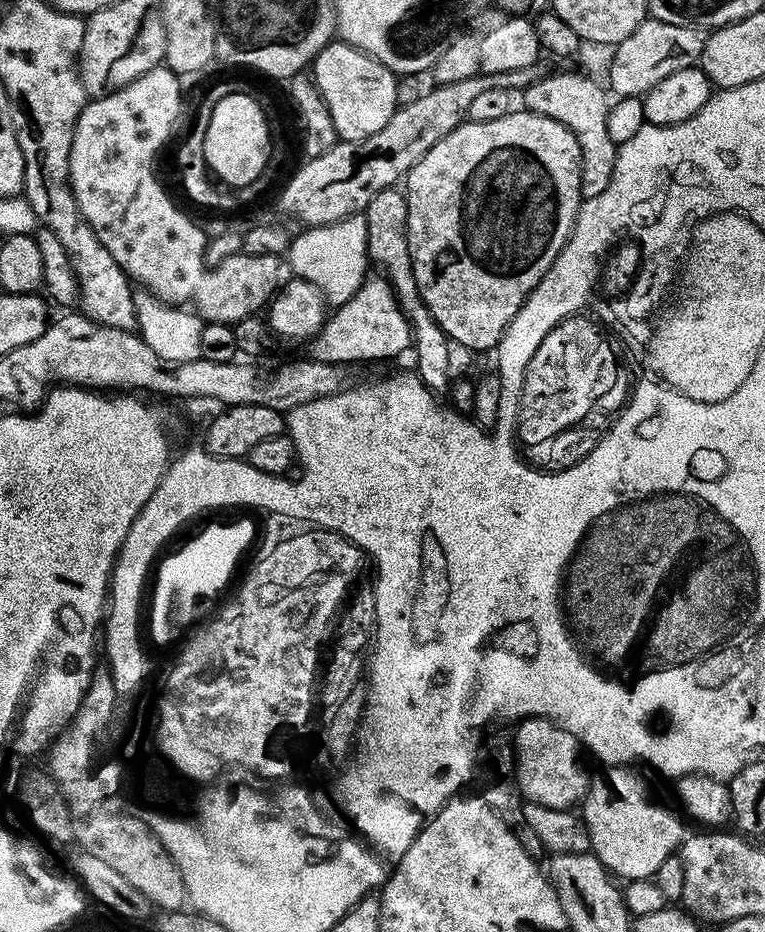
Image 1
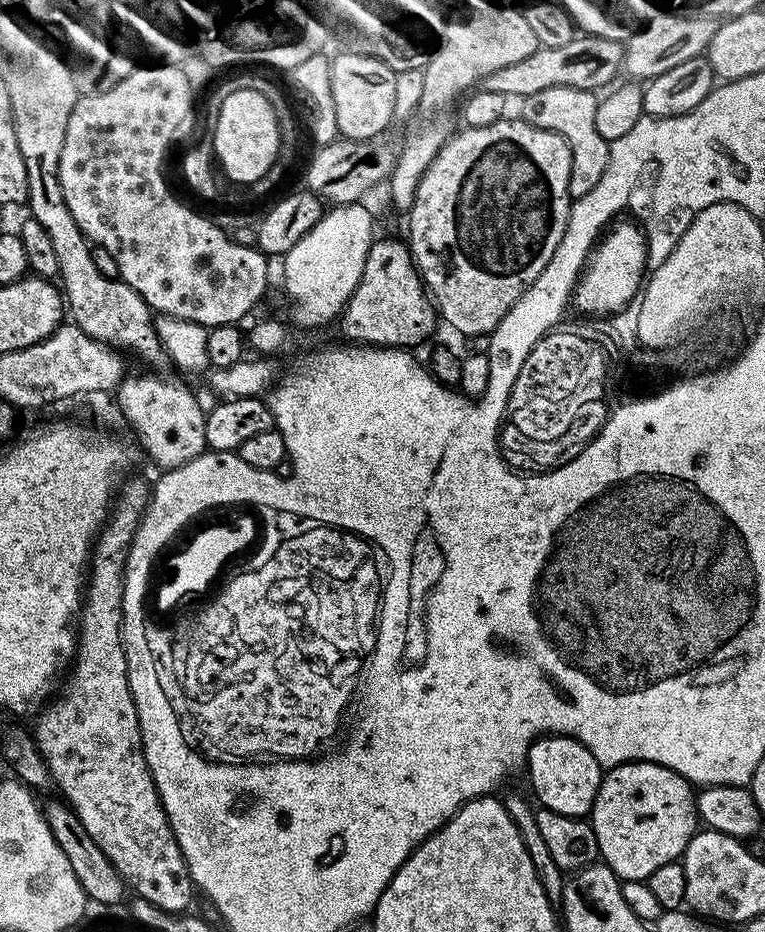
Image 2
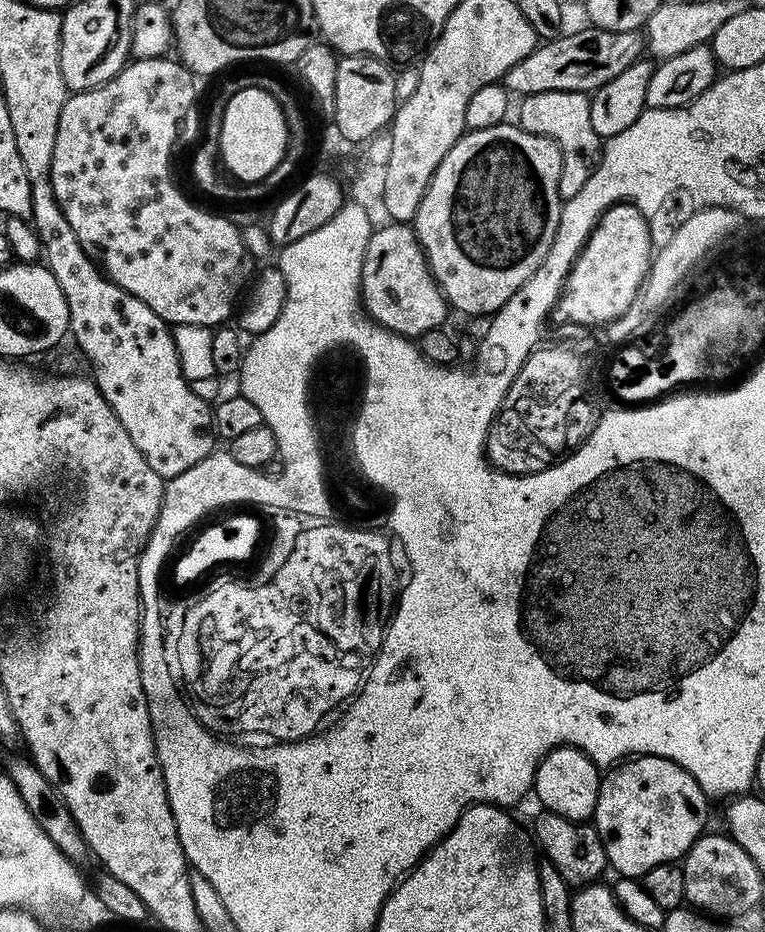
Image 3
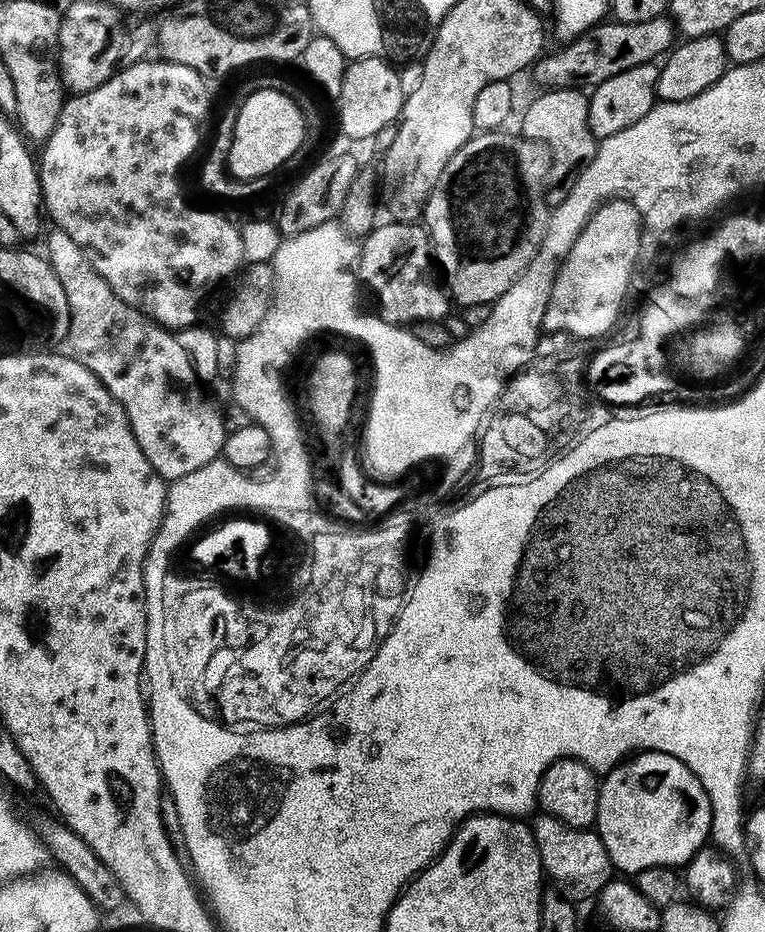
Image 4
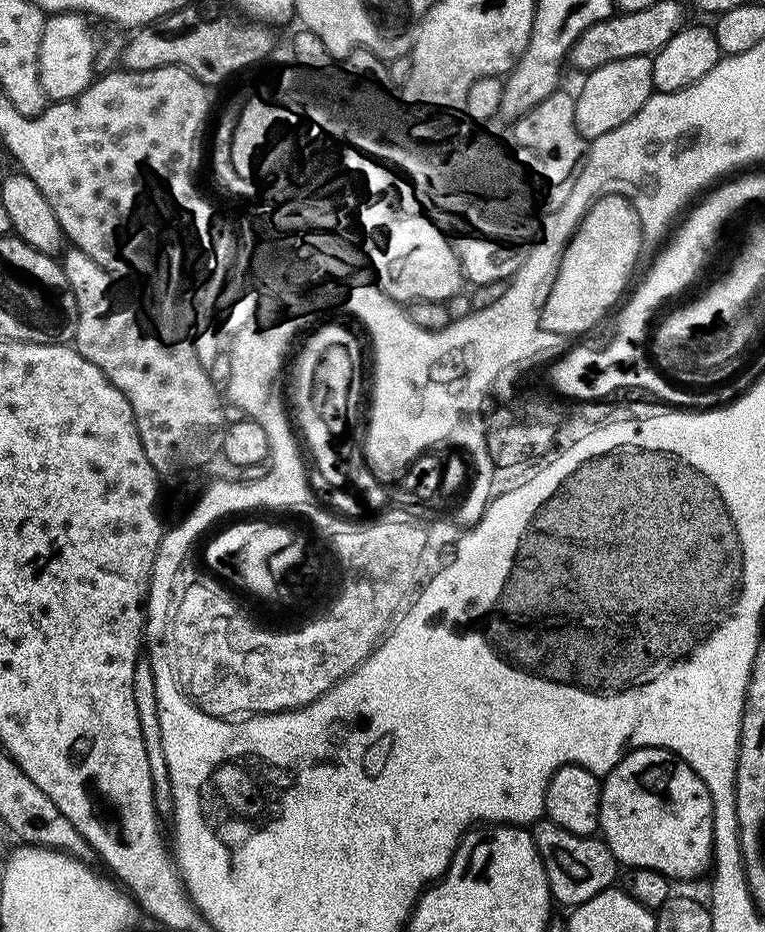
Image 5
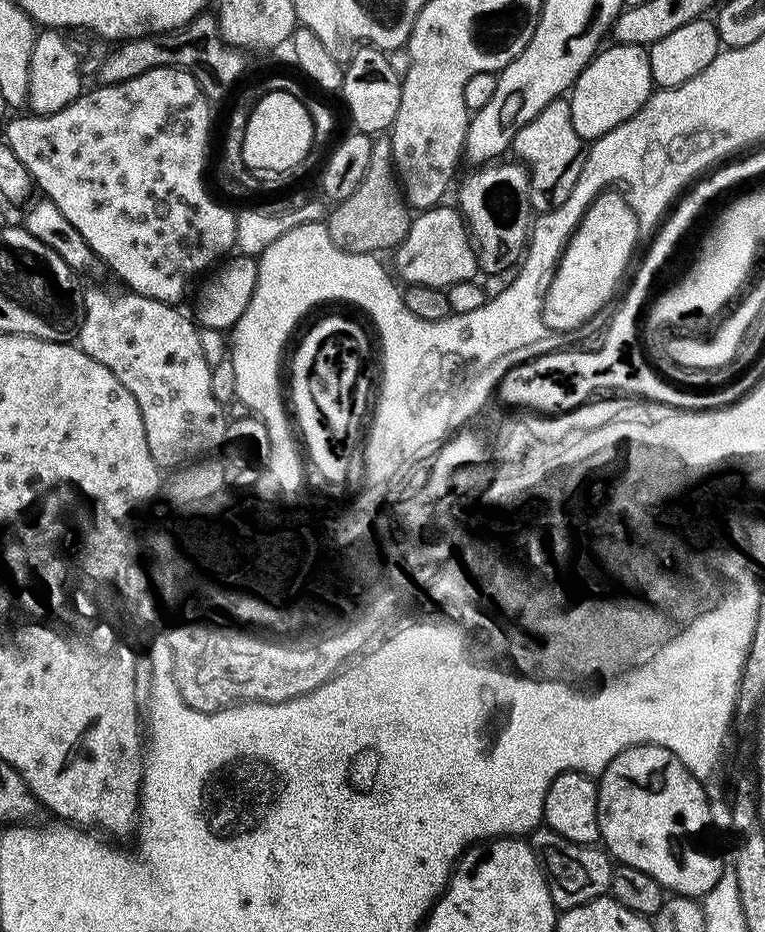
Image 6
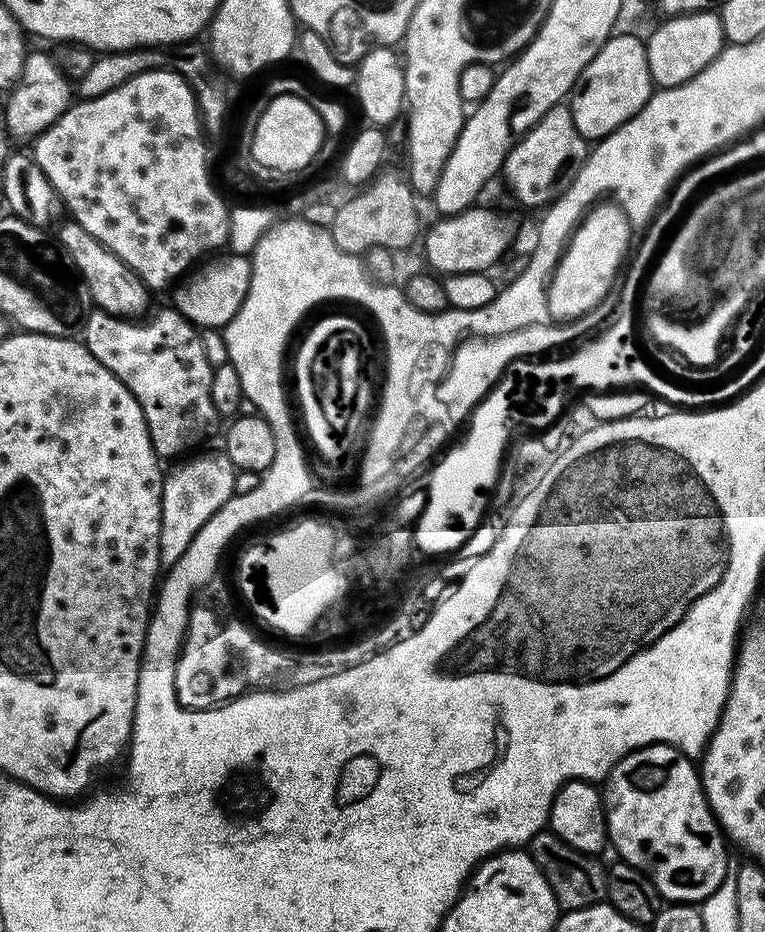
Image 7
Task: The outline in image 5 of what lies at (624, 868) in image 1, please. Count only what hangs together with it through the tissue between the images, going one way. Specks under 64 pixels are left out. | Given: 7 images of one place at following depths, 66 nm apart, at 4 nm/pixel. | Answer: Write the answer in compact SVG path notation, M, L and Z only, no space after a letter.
M634 748L603 777L600 785L599 835L614 854L617 865L658 870L673 882L692 880L712 864L712 796L688 763L665 748Z

